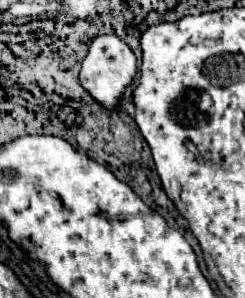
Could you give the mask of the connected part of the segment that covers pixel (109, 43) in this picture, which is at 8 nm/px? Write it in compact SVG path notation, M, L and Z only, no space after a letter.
M104 34L104 36L96 36L92 40L90 50L82 62L80 82L92 94L92 98L96 102L100 102L108 110L114 110L118 106L118 100L120 100L124 88L132 82L134 74L136 74L134 52L116 34Z

